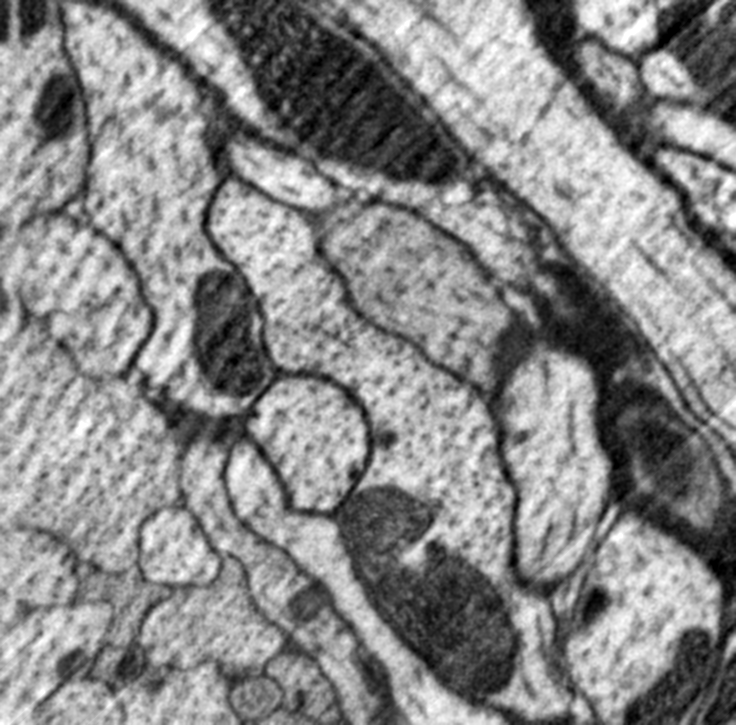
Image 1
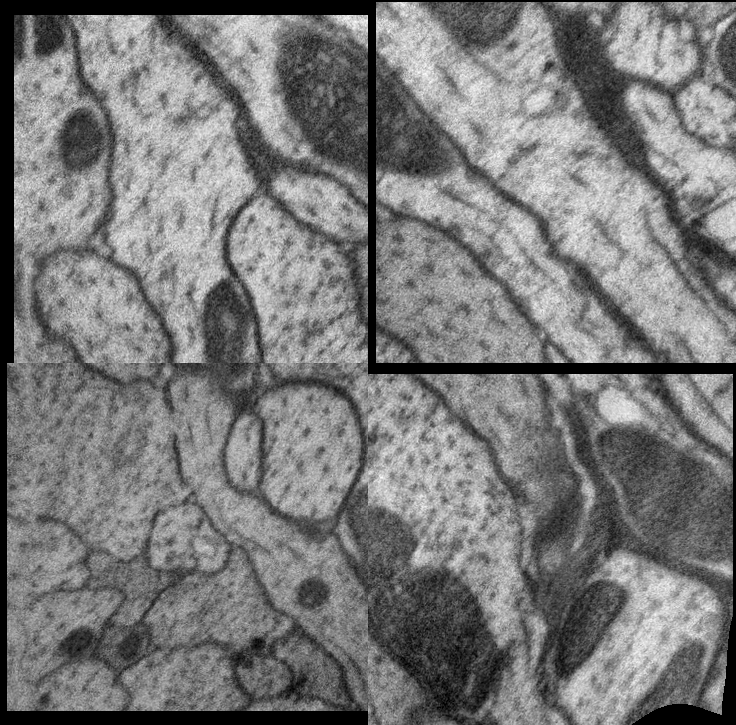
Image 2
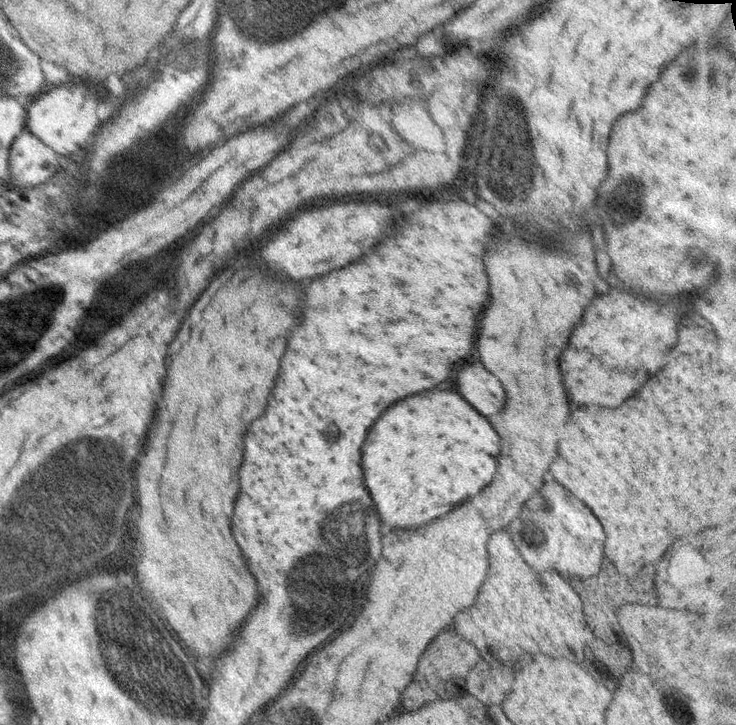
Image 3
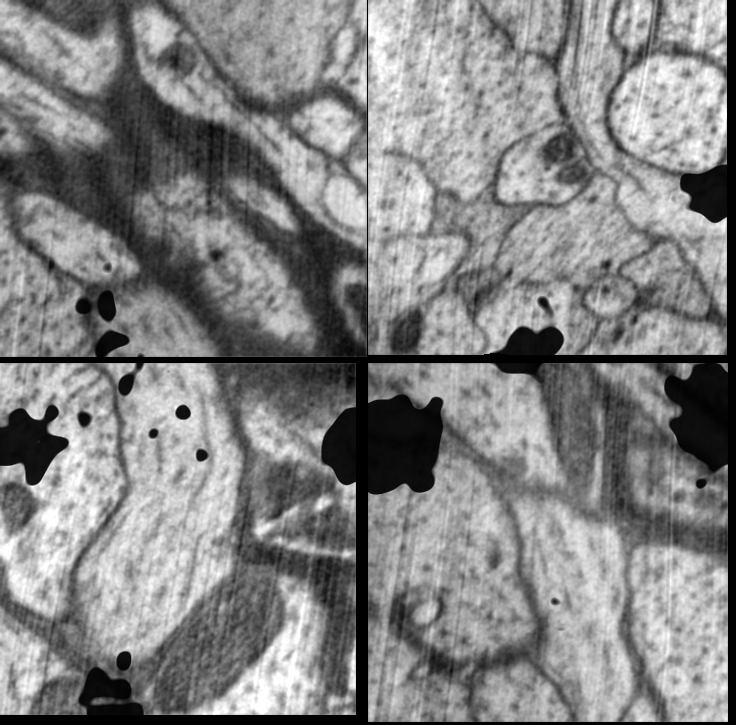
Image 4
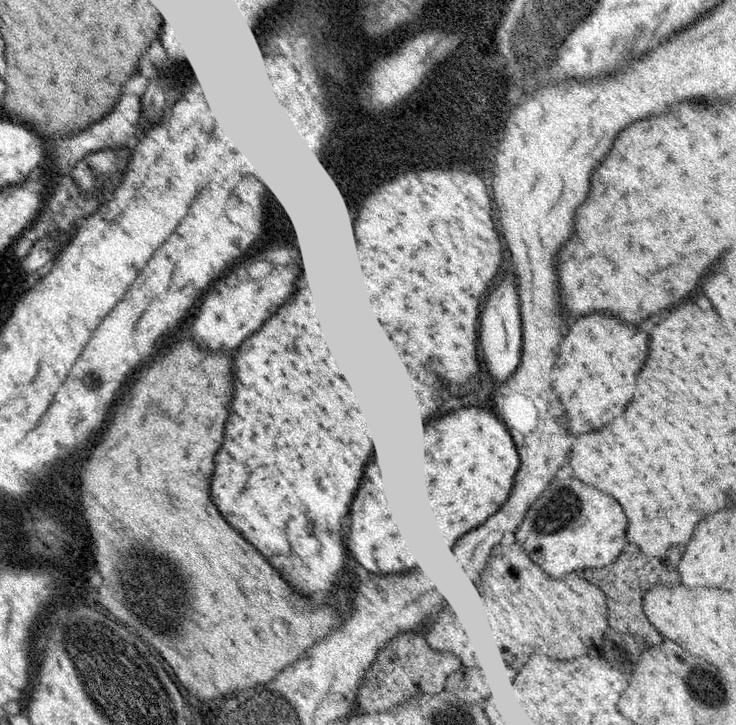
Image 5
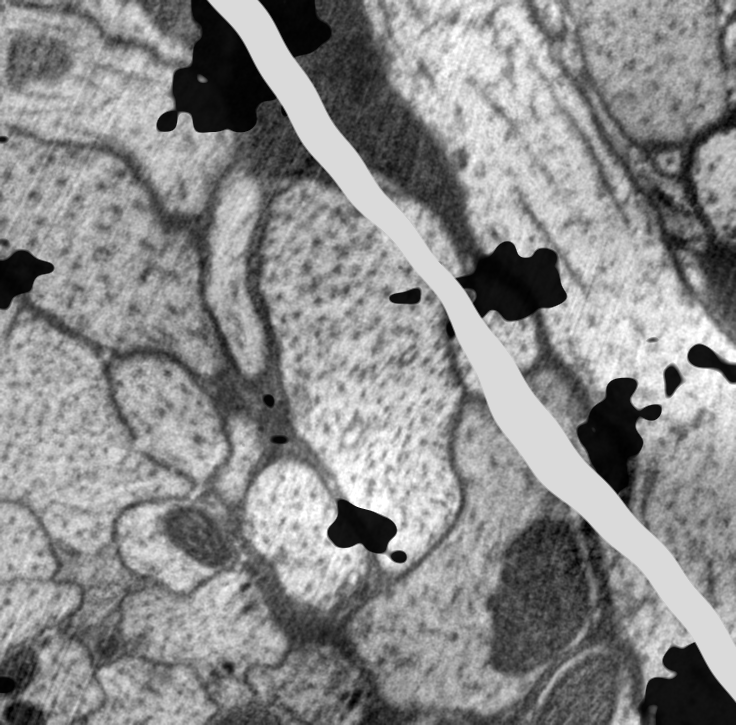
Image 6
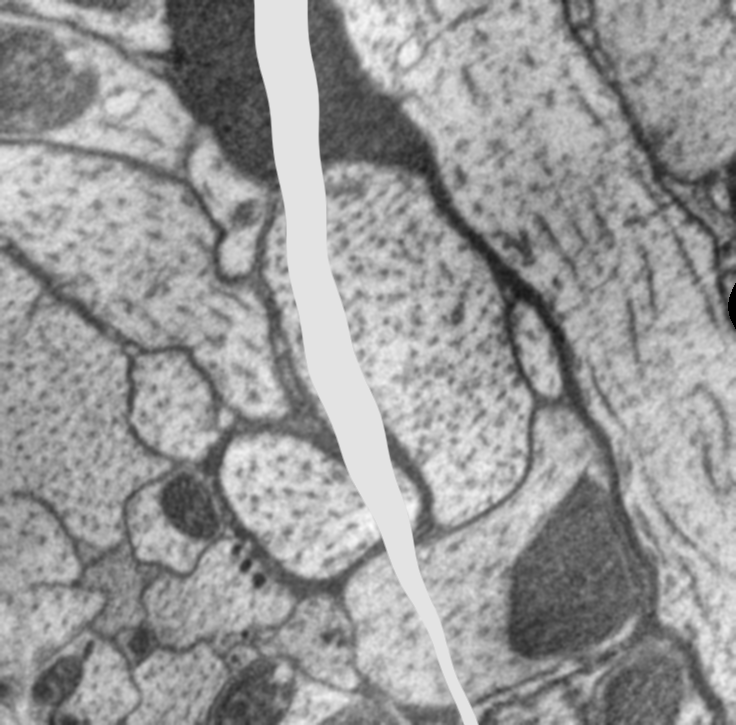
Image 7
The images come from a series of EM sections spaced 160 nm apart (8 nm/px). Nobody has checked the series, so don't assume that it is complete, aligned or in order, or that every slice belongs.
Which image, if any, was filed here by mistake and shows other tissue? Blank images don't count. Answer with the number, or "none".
none

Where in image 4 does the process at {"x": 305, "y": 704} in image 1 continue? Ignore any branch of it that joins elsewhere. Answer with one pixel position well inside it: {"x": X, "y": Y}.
{"x": 663, "y": 279}

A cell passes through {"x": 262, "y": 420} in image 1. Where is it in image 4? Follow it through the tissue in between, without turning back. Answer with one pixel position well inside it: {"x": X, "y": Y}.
{"x": 673, "y": 111}

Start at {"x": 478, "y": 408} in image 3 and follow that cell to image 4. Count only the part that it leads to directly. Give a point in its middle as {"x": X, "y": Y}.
{"x": 634, "y": 25}

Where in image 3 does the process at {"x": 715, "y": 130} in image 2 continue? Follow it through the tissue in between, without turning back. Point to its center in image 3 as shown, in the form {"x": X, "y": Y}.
{"x": 32, "y": 162}

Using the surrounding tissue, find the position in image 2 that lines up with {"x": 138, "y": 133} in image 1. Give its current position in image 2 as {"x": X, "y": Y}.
{"x": 153, "y": 140}

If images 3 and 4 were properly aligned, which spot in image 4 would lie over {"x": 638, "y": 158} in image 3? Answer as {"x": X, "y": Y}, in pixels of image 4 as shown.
{"x": 462, "y": 499}

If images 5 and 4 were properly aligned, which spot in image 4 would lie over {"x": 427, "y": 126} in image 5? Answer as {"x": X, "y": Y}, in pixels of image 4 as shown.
{"x": 680, "y": 501}

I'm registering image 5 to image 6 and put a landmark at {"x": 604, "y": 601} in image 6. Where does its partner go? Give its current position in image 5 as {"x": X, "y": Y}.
{"x": 88, "y": 588}

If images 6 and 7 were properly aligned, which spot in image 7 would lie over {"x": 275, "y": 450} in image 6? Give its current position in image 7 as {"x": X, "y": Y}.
{"x": 252, "y": 411}

